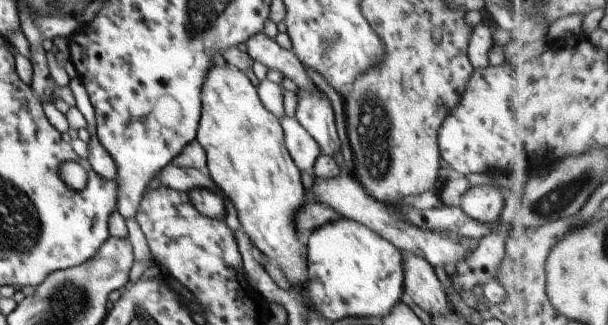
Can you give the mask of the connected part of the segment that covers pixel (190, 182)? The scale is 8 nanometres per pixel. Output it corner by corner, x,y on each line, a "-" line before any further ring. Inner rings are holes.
169,163
162,171
160,171
156,176
160,177
162,184
172,188
177,189
179,191
186,192
189,194
192,190
200,189
200,188
206,188
210,191
213,191
214,193
219,194
219,196
223,199
224,195
221,195
220,188
214,183
214,180
209,177
205,176
203,172
197,169
182,169
179,167
176,167
172,163

